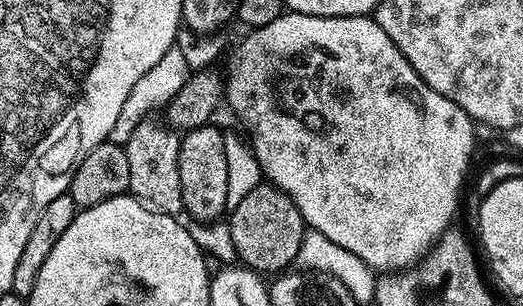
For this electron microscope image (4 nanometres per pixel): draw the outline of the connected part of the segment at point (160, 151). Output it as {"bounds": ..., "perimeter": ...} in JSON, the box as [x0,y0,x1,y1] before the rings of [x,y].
{"bounds":[124,120,184,215],"perimeter":[[[142,120],[124,139],[127,164],[131,167],[131,180],[128,193],[137,201],[158,210],[160,214],[180,215],[184,211],[183,188],[179,188],[179,152],[181,134],[170,130],[164,121],[148,122]]]}

